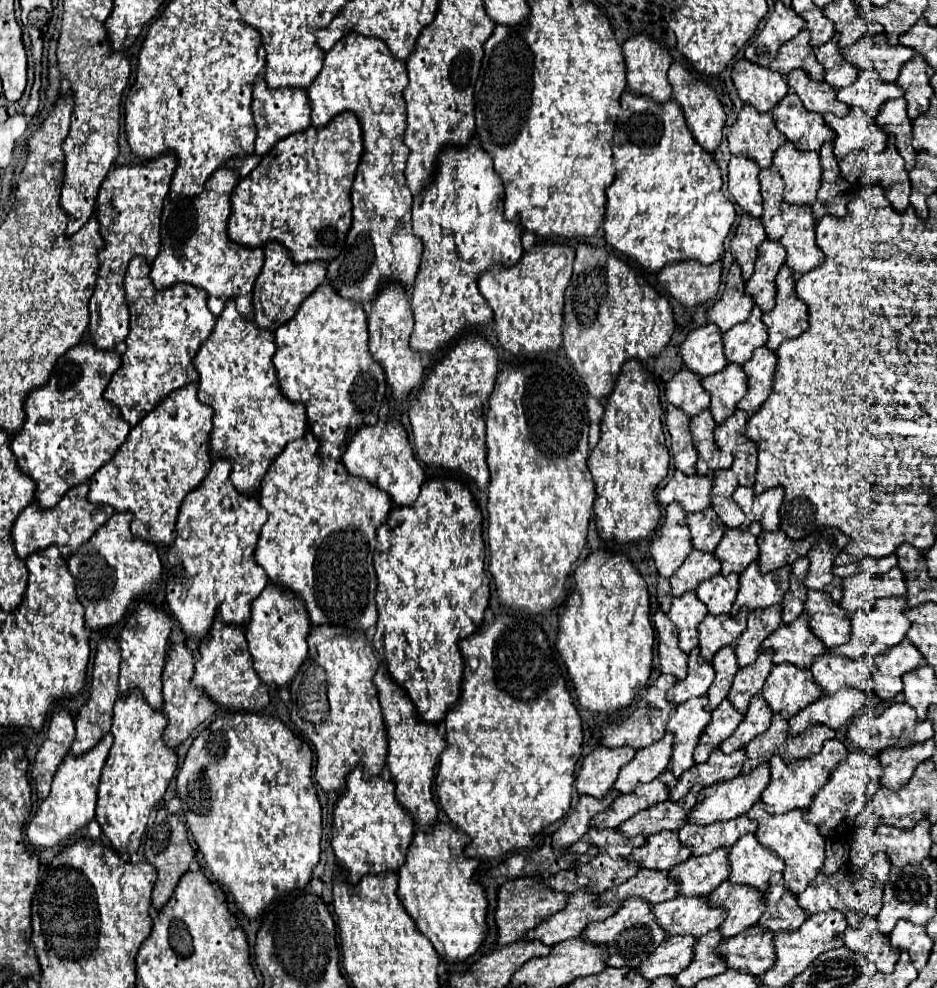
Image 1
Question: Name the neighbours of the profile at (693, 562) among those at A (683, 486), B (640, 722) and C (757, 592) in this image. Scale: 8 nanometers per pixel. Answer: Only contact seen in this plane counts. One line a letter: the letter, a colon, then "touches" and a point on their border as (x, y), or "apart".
A: apart
B: apart
C: apart

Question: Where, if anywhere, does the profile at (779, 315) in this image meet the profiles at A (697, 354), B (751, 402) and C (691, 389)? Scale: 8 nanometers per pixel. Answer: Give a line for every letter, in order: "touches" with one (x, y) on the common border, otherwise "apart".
A: apart
B: touches (769, 349)
C: apart

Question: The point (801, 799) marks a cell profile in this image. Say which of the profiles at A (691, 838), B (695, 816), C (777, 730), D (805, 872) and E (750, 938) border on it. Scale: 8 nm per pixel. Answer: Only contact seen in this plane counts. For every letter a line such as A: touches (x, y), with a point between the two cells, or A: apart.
A: apart
B: touches (768, 782)
C: touches (800, 758)
D: touches (778, 813)
E: apart

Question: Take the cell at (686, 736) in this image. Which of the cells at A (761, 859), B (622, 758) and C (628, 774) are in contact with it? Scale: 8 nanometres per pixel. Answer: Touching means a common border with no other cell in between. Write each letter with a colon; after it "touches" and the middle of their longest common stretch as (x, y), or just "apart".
A: apart
B: apart
C: touches (671, 751)

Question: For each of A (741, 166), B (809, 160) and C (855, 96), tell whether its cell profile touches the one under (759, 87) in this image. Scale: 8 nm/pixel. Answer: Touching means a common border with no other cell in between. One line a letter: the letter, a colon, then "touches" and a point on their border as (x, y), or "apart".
A: apart
B: apart
C: apart

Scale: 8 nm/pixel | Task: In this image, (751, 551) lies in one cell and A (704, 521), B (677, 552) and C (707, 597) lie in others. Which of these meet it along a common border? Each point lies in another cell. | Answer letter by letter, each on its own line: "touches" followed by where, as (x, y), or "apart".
A: touches (719, 541)
B: apart
C: touches (729, 575)

